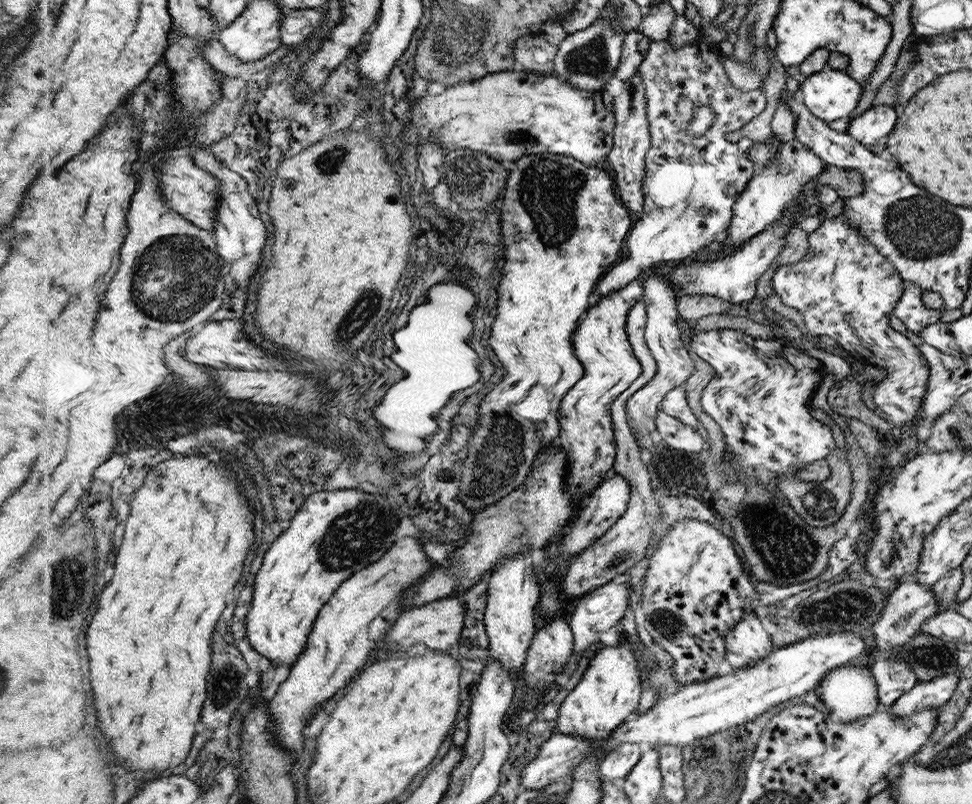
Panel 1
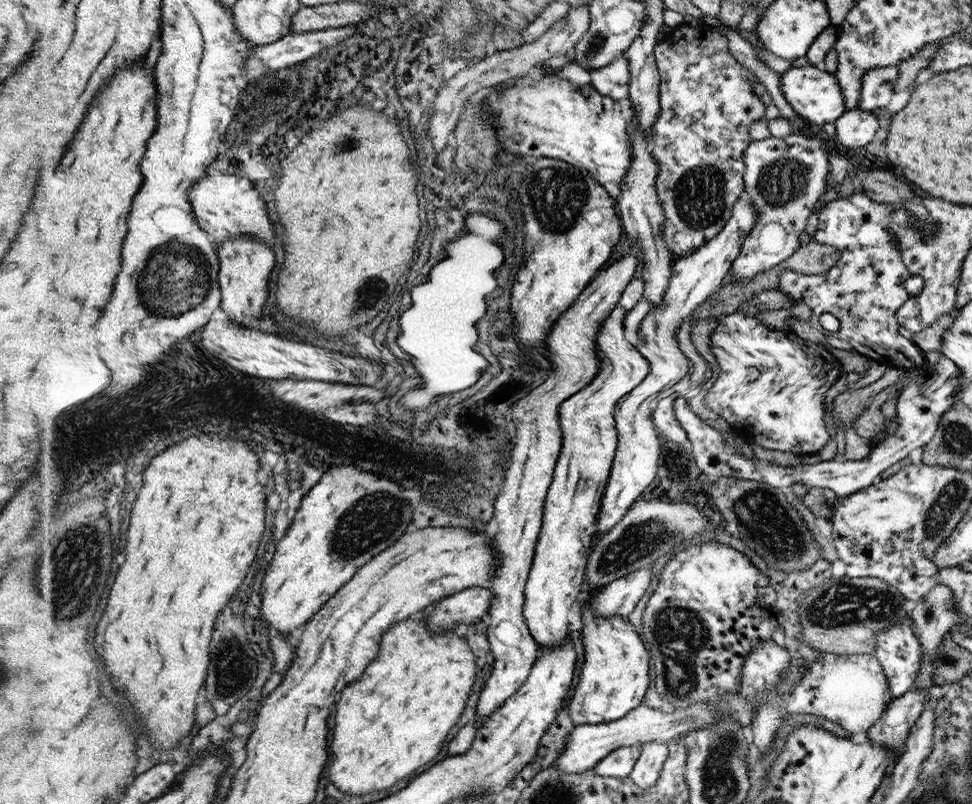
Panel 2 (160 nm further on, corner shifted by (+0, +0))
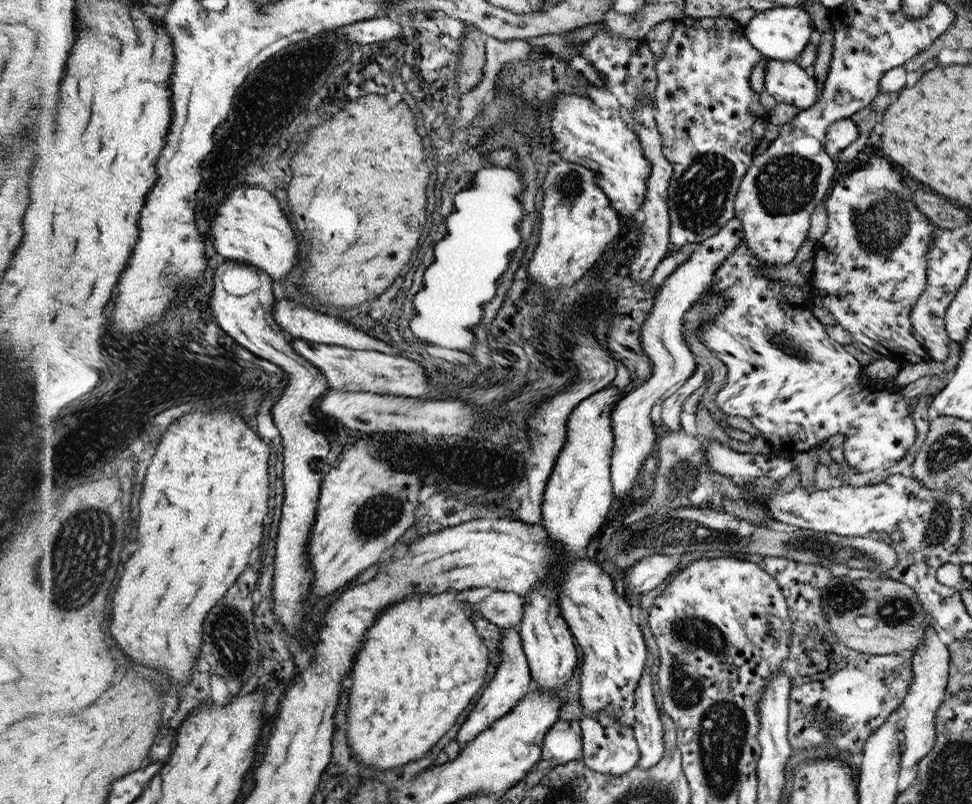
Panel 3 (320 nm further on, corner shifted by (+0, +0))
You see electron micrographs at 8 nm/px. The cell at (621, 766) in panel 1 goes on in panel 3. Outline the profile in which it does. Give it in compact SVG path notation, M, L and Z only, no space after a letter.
M596 711L581 716L582 760L592 770L607 775L622 776L630 772L639 762L639 749L630 725L627 721L615 720L606 711Z

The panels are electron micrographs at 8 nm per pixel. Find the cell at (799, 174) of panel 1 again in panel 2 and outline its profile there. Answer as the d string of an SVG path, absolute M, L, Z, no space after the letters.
M742 193L737 204L733 206L728 224L721 232L696 252L677 258L671 265L672 278L662 304L648 312L648 316L642 320L637 330L638 345L635 348L649 360L650 369L645 380L617 402L616 424L620 432L620 444L617 445L616 460L613 461L612 472L609 474L609 482L599 510L599 531L603 533L612 530L613 526L621 521L640 494L648 489L648 484L656 478L658 456L661 456L660 440L654 432L653 418L648 414L648 404L653 406L663 393L681 382L693 367L693 362L684 355L676 342L676 332L684 323L684 318L706 302L719 287L723 287L724 277L741 253L741 246L756 221L757 210L753 202L750 202L749 195Z

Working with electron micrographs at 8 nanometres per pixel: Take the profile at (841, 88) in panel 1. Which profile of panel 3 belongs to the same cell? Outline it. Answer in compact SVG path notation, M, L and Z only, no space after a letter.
M770 59L765 64L764 90L778 103L794 105L800 110L814 106L821 97L814 76L808 75L794 61L777 61Z

